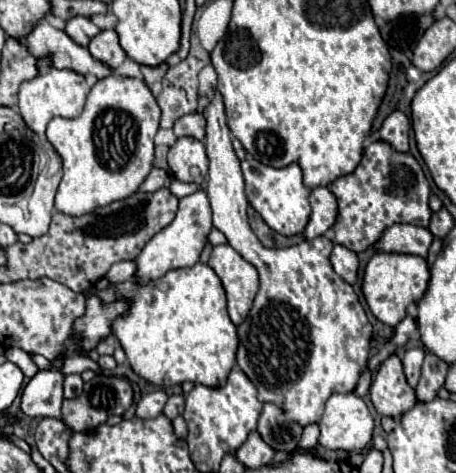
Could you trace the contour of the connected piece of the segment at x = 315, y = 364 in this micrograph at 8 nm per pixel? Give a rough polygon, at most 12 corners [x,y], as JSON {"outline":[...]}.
{"outline":[[217,90],[213,226],[257,268],[237,364],[303,428],[353,392],[373,328],[331,238],[265,248]]}

